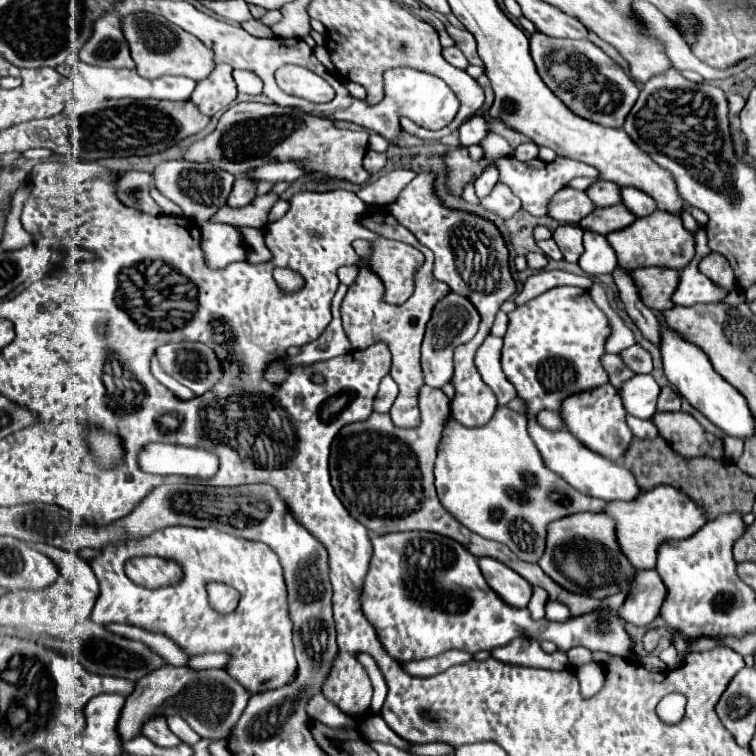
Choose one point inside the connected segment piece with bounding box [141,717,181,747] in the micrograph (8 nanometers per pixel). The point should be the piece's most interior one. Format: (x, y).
(156, 729)

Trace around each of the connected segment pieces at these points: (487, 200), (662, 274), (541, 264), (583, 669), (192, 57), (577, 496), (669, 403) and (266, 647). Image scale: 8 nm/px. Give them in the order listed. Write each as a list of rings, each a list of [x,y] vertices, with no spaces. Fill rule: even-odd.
[[[497,183],[495,189],[481,199],[483,207],[495,211],[497,215],[509,219],[513,217],[519,209],[521,209],[521,201],[517,201],[517,197],[513,195],[513,191],[505,185],[505,183]]]
[[[645,267],[645,269],[635,269],[633,277],[637,277],[637,285],[641,285],[641,297],[645,297],[645,303],[651,309],[665,311],[675,307],[671,297],[679,283],[677,269]]]
[[[528,253],[526,255],[529,269],[541,270],[548,264],[548,258],[542,253]]]
[[[587,663],[587,665],[573,667],[573,675],[579,679],[579,687],[585,697],[593,697],[593,693],[601,689],[603,677],[605,677],[603,667],[599,663]]]
[[[137,13],[123,19],[123,33],[131,49],[131,57],[137,63],[137,73],[145,79],[157,79],[163,75],[183,75],[193,81],[205,79],[215,63],[213,63],[213,51],[201,41],[197,41],[191,33],[183,31],[181,27],[165,21],[159,15],[151,13]]]
[[[499,311],[491,329],[497,337],[485,339],[475,359],[479,375],[496,392],[497,411],[493,421],[479,429],[467,429],[449,417],[435,465],[435,487],[443,507],[469,531],[507,545],[521,561],[539,563],[545,551],[547,525],[551,521],[581,511],[601,513],[607,501],[579,493],[557,473],[547,469],[527,433],[526,415],[507,409],[505,402],[517,396],[499,363],[503,347],[503,339],[499,337],[505,335],[507,325],[507,313]]]
[[[663,387],[661,397],[657,401],[657,409],[659,411],[679,411],[679,405],[681,405],[679,393],[673,391],[671,387]]]
[[[173,526],[157,531],[153,537],[143,541],[127,541],[117,547],[105,547],[101,555],[91,561],[91,567],[99,579],[101,595],[87,587],[75,587],[71,581],[67,581],[71,585],[71,589],[67,589],[67,607],[75,611],[73,619],[90,617],[93,609],[99,623],[115,621],[155,633],[165,633],[189,655],[227,651],[233,659],[225,669],[251,693],[283,687],[297,669],[291,643],[293,621],[287,609],[289,603],[283,567],[279,557],[265,543],[233,537],[213,527],[195,529]],[[139,555],[155,555],[179,561],[185,569],[185,579],[177,585],[161,589],[139,587],[125,575],[125,563]],[[209,580],[231,585],[241,593],[239,607],[231,615],[221,615],[209,605]]]

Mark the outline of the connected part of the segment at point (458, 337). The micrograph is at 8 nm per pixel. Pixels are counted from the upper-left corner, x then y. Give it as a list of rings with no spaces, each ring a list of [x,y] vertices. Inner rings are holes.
[[[447,293],[435,307],[433,307],[433,317],[427,323],[427,333],[423,339],[423,355],[421,355],[421,365],[425,373],[425,383],[431,387],[443,387],[451,375],[453,375],[453,349],[461,343],[467,341],[467,331],[477,331],[477,319],[473,321],[469,315],[477,315],[477,309],[467,301],[467,297],[457,295],[457,293]]]

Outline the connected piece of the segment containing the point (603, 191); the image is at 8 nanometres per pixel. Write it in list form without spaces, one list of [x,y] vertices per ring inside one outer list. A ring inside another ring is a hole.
[[[599,179],[595,185],[591,185],[587,193],[597,207],[609,207],[609,205],[621,203],[621,187],[605,179]]]

